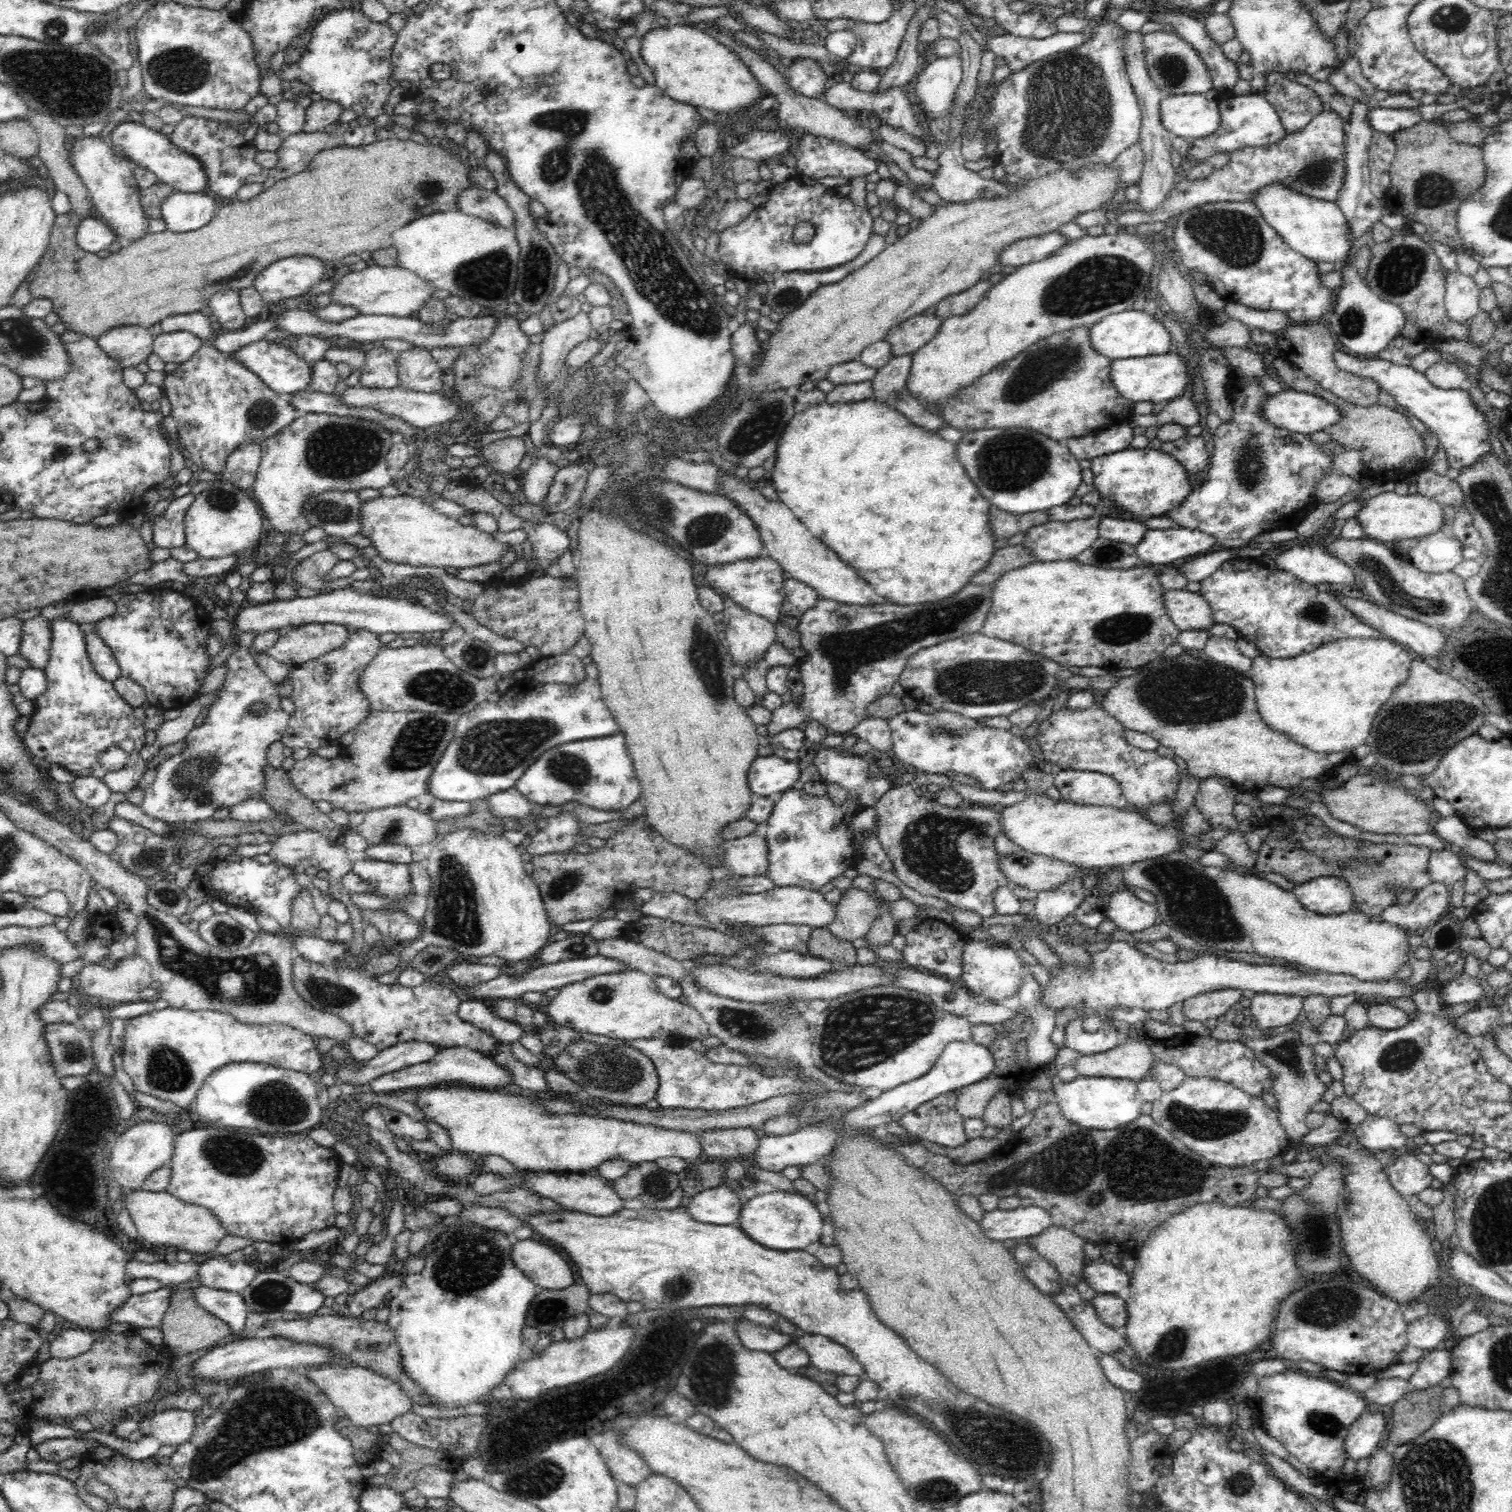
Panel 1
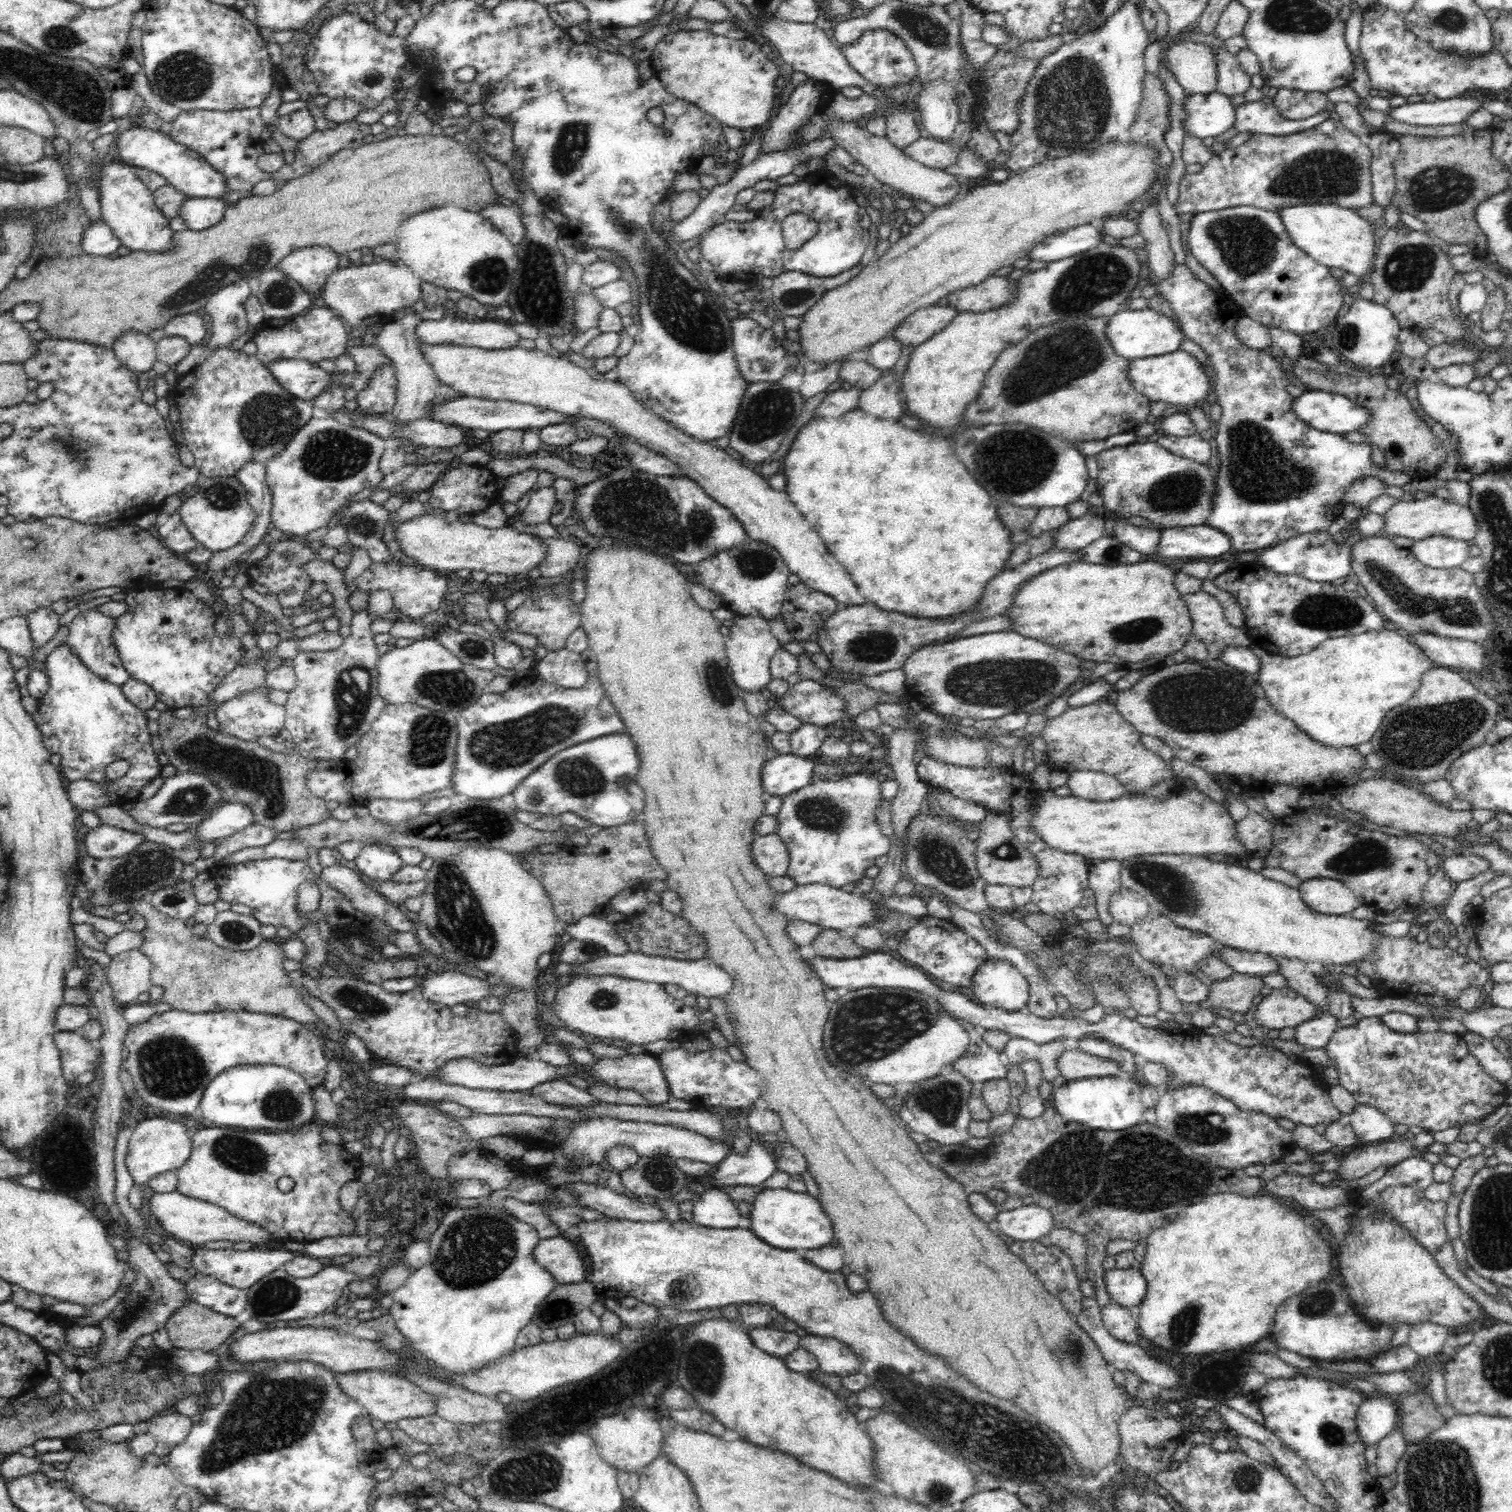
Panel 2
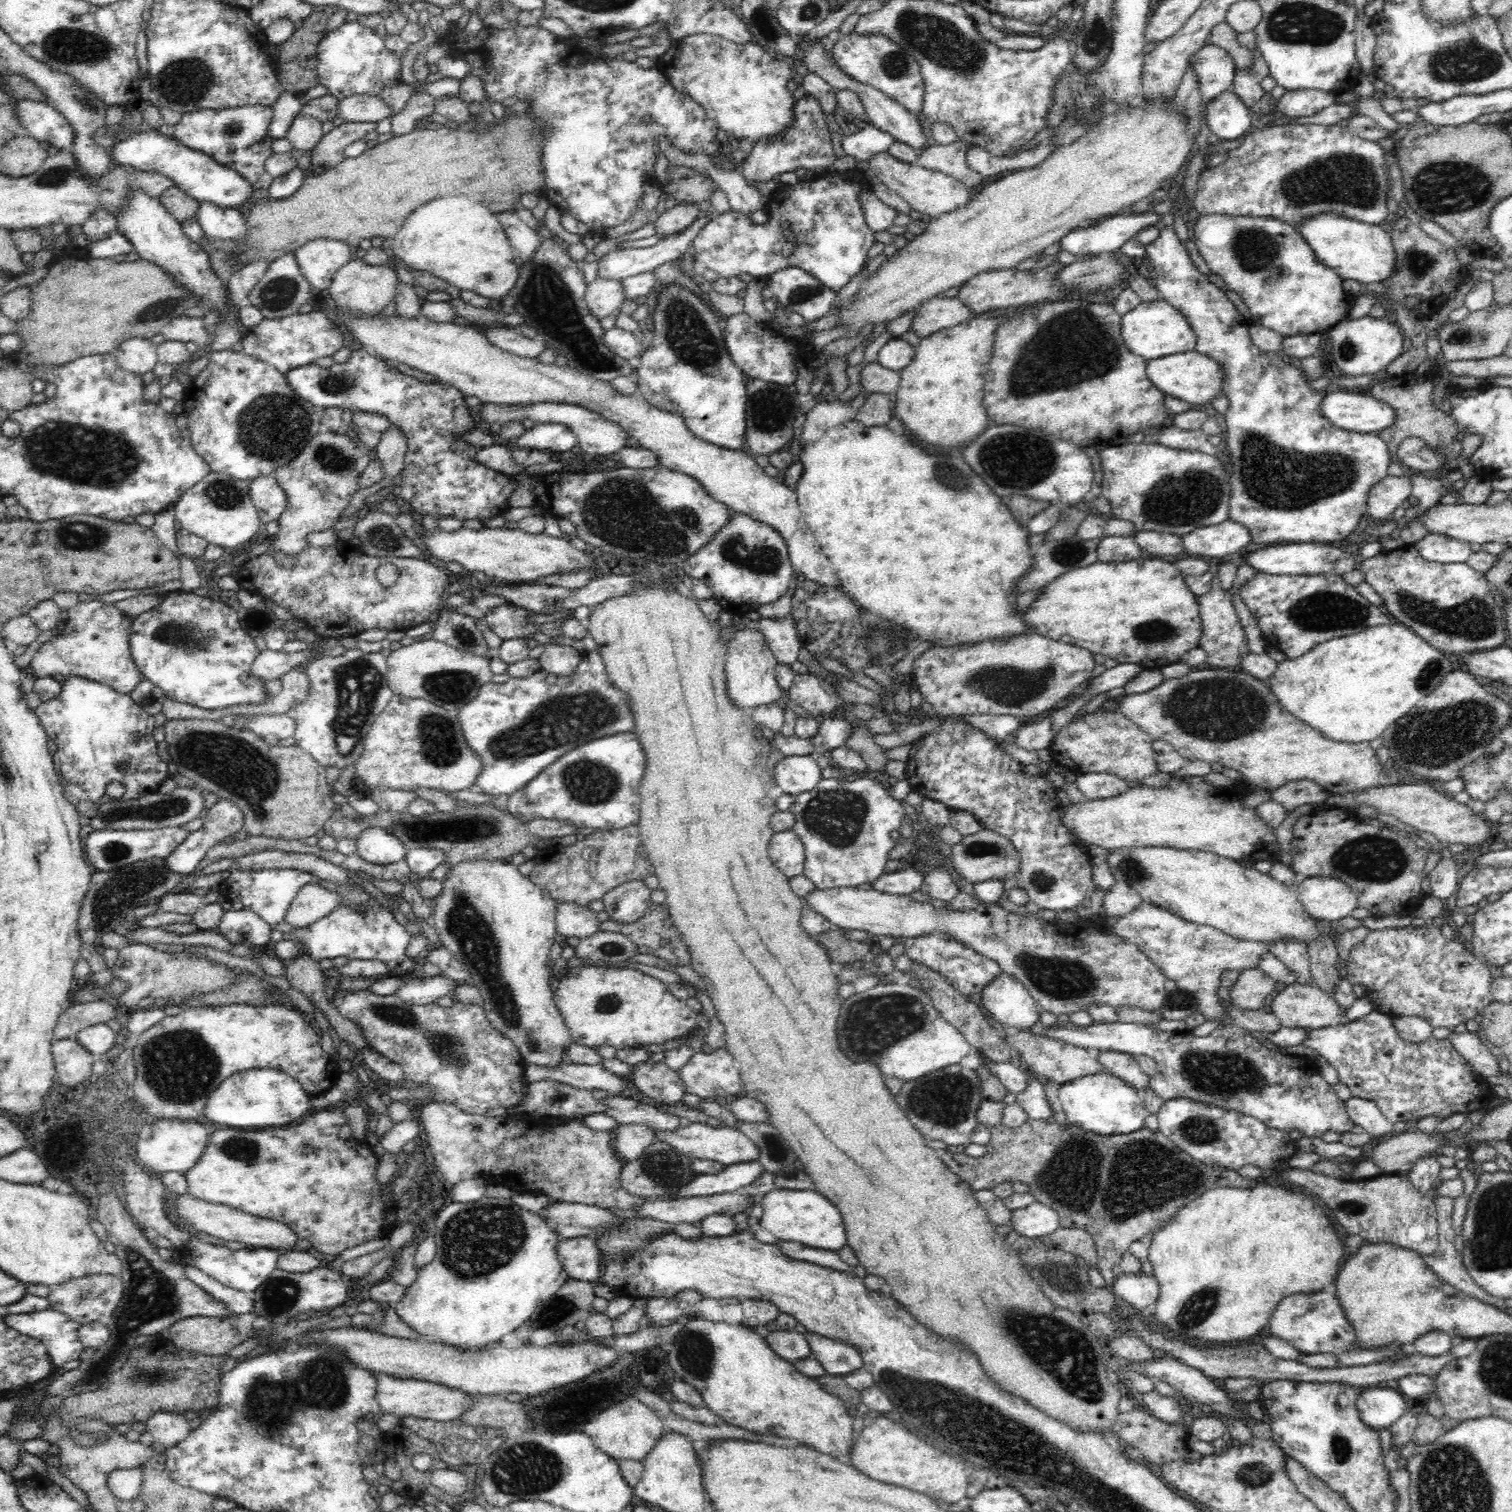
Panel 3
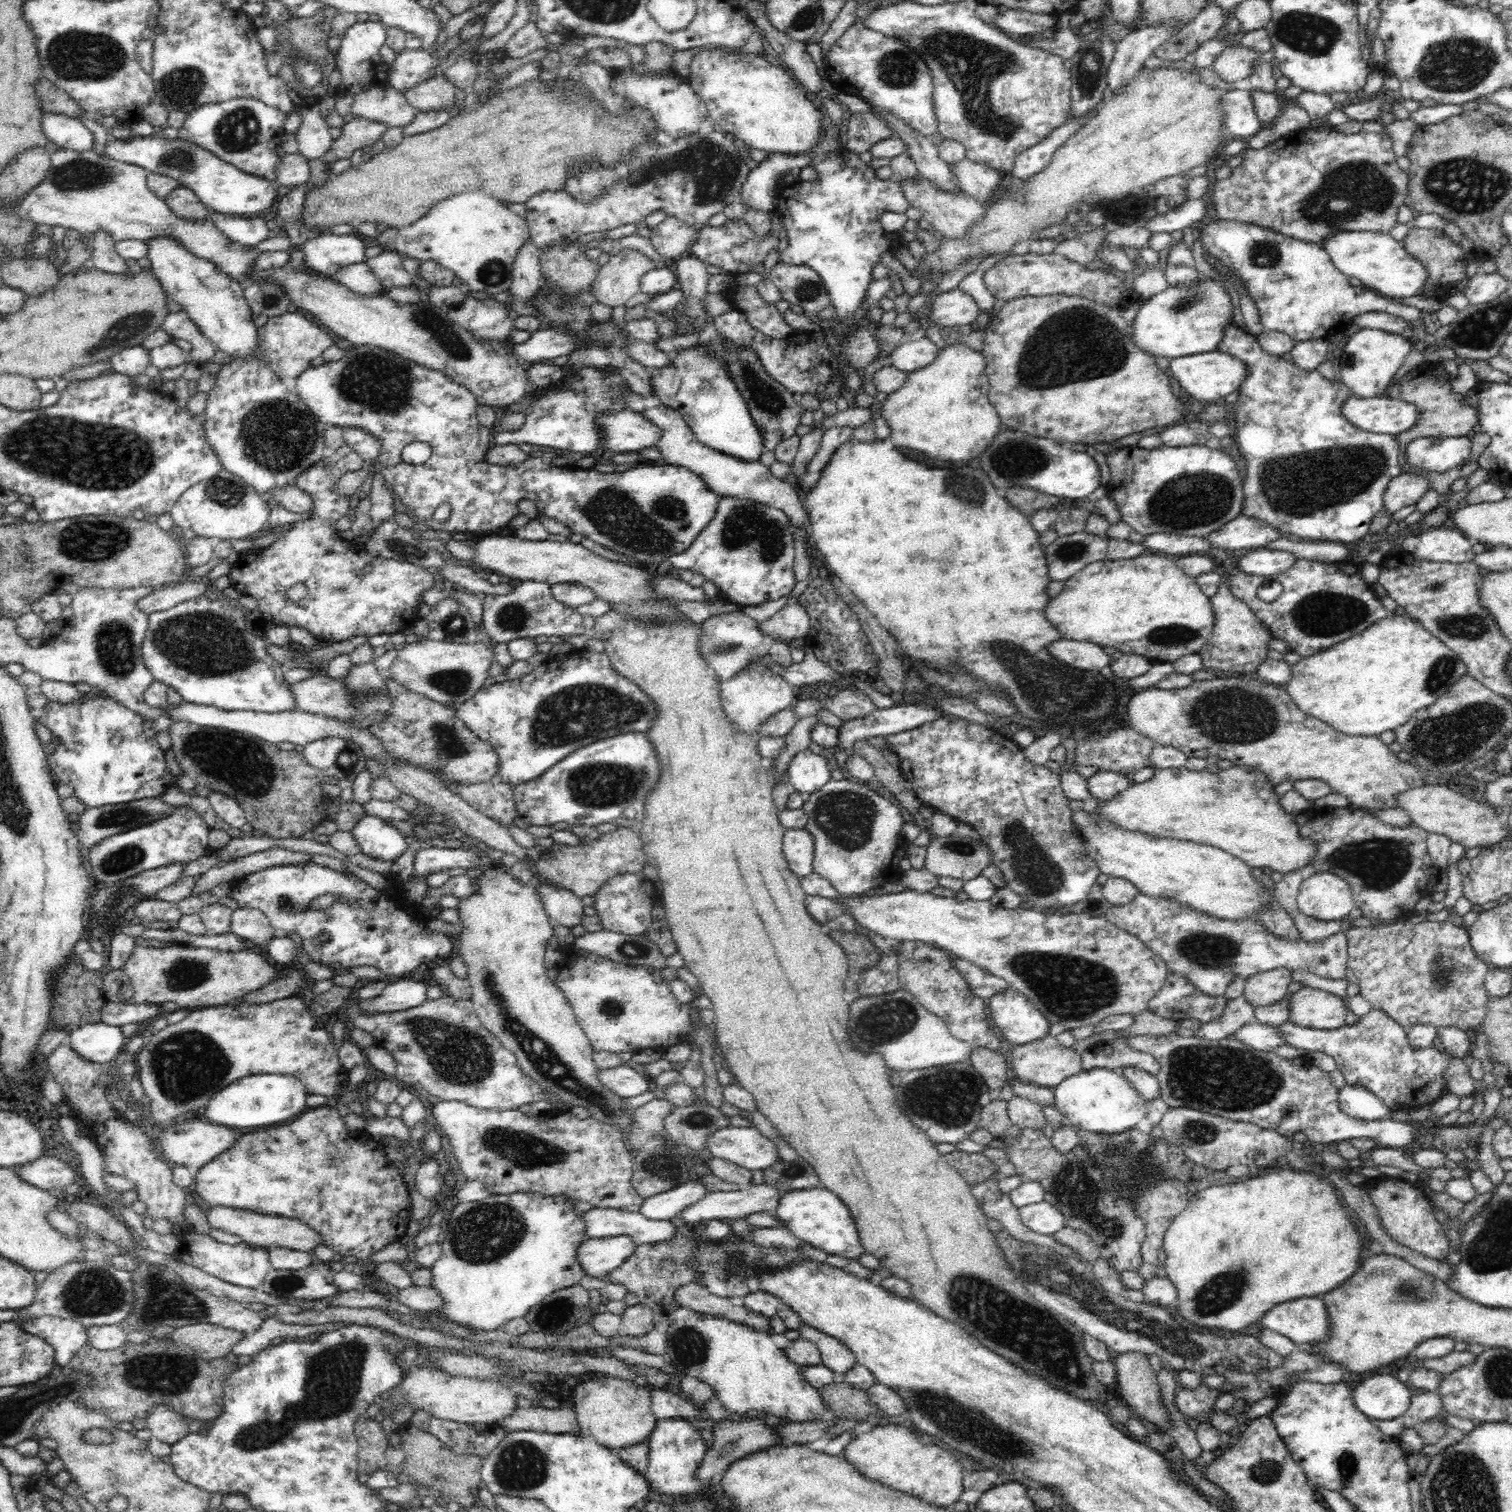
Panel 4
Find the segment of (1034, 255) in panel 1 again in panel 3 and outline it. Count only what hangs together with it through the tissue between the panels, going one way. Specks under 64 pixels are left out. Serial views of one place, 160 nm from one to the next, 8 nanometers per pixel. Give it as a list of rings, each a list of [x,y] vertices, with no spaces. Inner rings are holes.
[[[1153,210],[1143,215],[1125,211],[1086,223],[1069,231],[1059,242],[1062,251],[1074,256],[1118,252],[1122,244],[1135,239],[1144,228],[1157,226],[1160,215]]]

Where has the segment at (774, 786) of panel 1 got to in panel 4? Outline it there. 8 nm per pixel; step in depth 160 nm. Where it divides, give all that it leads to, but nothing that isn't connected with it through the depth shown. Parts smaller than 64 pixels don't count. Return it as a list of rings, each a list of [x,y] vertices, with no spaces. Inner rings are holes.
[[[810,749],[806,752],[799,752],[793,756],[793,760],[789,762],[788,768],[788,784],[791,790],[796,790],[808,796],[822,786],[826,785],[831,779],[826,758],[812,754]]]

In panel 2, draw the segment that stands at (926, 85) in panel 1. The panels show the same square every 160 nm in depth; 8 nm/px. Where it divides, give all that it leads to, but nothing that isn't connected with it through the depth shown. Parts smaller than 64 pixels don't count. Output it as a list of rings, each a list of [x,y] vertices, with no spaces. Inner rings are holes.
[[[934,82],[925,88],[918,94],[915,108],[919,125],[932,135],[932,139],[946,141],[961,122],[957,104],[959,95],[954,86],[946,85],[946,82]]]

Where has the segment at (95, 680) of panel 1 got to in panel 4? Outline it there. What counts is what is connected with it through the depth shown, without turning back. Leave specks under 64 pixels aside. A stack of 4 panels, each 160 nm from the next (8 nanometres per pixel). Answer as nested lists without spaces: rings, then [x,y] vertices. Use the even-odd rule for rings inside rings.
[[[84,693],[81,701],[72,704],[48,701],[38,722],[50,729],[53,736],[61,739],[61,744],[47,758],[54,779],[59,784],[74,787],[74,797],[86,805],[86,808],[158,798],[175,785],[175,777],[171,775],[164,759],[165,750],[156,741],[156,734],[159,732],[156,731],[155,722],[148,722],[106,694]]]

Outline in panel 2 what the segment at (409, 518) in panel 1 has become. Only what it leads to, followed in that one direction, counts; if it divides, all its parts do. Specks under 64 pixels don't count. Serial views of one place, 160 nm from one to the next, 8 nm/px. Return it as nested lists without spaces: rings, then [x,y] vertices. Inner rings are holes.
[[[425,515],[404,521],[396,527],[394,538],[400,544],[400,555],[417,562],[426,569],[436,571],[484,571],[491,574],[523,574],[532,566],[541,565],[548,557],[549,547],[538,536],[522,534],[512,526],[502,528],[484,528],[476,523],[462,524],[462,521],[447,522],[440,515]]]

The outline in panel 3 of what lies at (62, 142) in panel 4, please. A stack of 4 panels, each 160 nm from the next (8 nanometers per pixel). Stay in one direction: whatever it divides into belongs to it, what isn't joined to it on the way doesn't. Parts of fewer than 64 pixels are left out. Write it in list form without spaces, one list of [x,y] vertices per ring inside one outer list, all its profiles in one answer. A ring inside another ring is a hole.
[[[18,99],[17,108],[27,136],[60,149],[70,149],[74,144],[74,128],[52,106],[45,102]]]

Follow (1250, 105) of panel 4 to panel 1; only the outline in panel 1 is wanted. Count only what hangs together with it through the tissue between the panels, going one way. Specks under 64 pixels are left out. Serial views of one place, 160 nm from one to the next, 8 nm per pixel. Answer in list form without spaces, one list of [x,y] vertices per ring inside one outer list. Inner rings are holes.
[[[1213,89],[1205,94],[1164,95],[1162,102],[1160,102],[1162,125],[1166,131],[1176,137],[1182,137],[1186,141],[1206,138],[1210,134],[1214,134],[1222,122],[1220,93]]]

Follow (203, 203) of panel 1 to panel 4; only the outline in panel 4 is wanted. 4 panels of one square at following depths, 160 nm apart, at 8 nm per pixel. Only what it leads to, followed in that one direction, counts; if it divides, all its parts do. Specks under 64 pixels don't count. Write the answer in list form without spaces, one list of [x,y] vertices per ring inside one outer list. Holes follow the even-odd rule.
[[[211,211],[208,216],[216,227],[221,228],[222,234],[230,241],[246,246],[254,246],[272,236],[271,223],[266,219],[231,217],[226,213]]]

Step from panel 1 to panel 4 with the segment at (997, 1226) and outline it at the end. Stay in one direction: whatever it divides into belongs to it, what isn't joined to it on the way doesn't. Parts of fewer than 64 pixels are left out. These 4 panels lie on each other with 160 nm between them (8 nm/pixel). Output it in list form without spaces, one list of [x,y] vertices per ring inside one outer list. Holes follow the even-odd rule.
[[[1045,1201],[1019,1208],[1019,1215],[1025,1226],[1036,1234],[1051,1235],[1065,1227],[1061,1210]]]

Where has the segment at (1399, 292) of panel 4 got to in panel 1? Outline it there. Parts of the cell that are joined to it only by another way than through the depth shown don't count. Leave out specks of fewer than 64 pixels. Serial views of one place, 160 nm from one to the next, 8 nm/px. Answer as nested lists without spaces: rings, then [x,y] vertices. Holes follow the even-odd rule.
[[[1274,183],[1254,196],[1253,203],[1261,211],[1262,218],[1282,237],[1292,250],[1318,262],[1332,262],[1336,266],[1348,261],[1352,248],[1352,231],[1341,207],[1336,202],[1323,201]]]

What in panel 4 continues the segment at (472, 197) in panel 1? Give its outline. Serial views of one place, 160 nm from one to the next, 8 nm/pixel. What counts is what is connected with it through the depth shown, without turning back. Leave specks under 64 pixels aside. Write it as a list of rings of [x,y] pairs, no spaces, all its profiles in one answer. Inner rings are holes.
[[[528,238],[526,246],[518,251],[514,259],[513,281],[508,293],[511,298],[518,298],[528,303],[542,284],[543,276],[538,262],[538,247],[531,238]]]

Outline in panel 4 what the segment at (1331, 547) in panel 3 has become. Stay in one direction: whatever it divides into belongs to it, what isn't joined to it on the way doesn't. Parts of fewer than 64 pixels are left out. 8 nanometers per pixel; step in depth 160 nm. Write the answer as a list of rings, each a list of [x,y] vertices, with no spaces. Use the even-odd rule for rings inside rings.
[[[1254,549],[1238,558],[1240,571],[1260,577],[1270,577],[1289,570],[1298,560],[1296,555],[1284,550]]]

